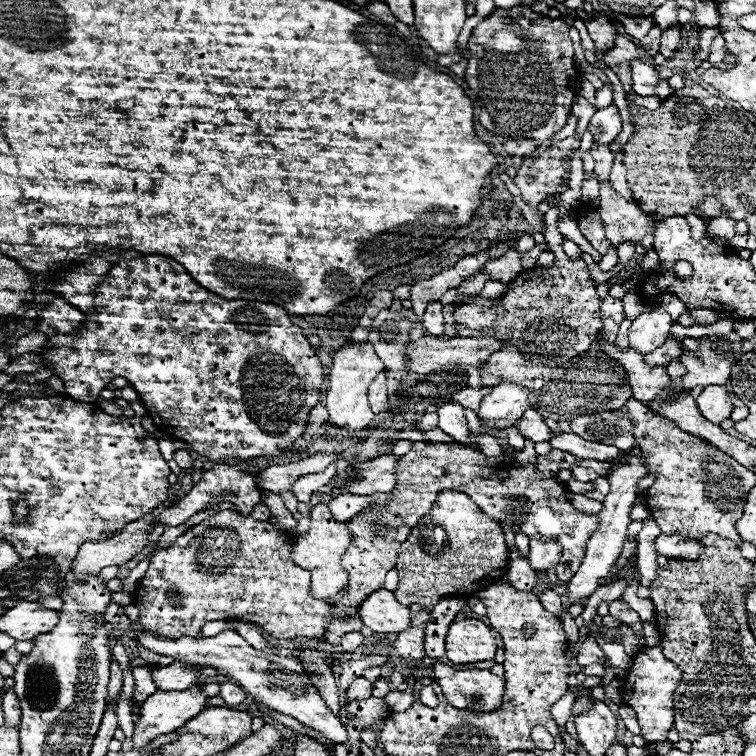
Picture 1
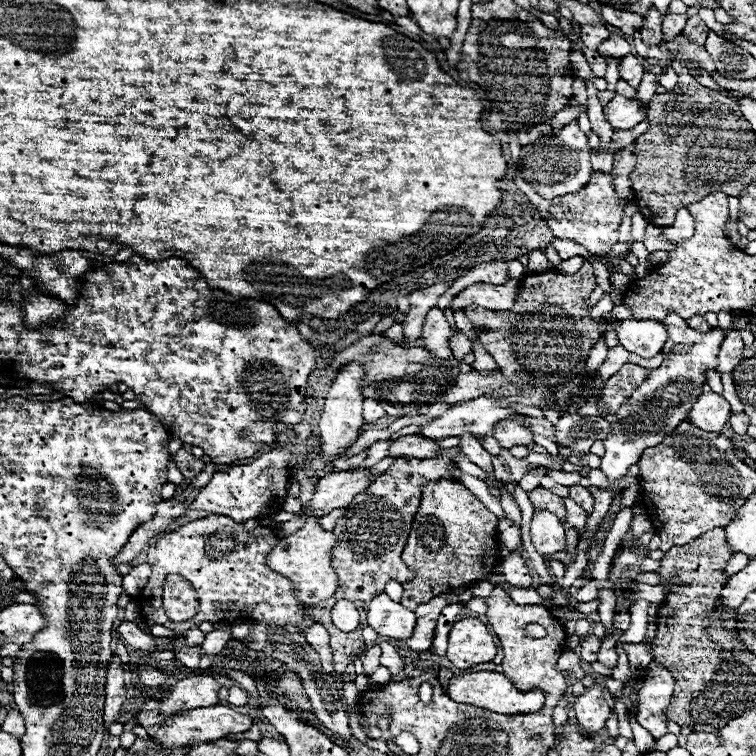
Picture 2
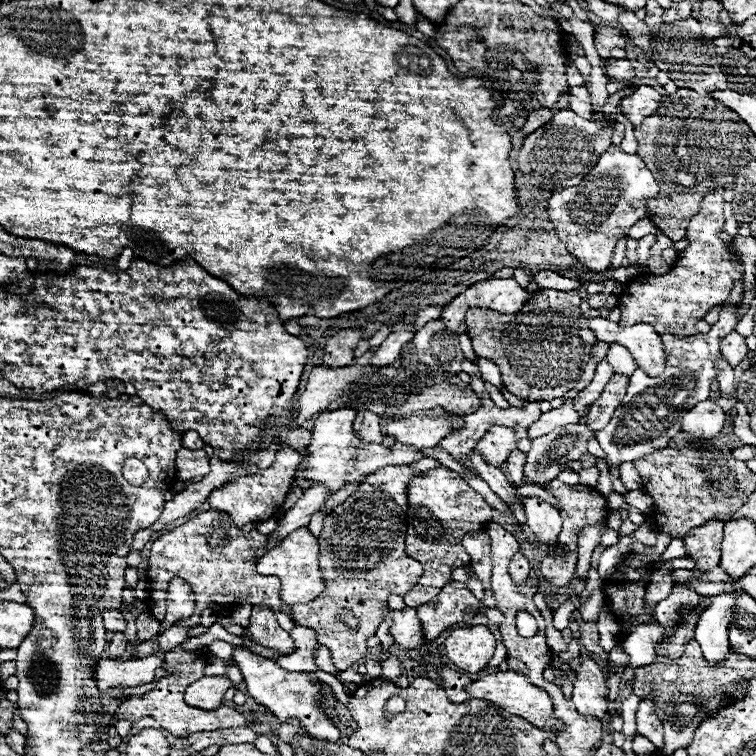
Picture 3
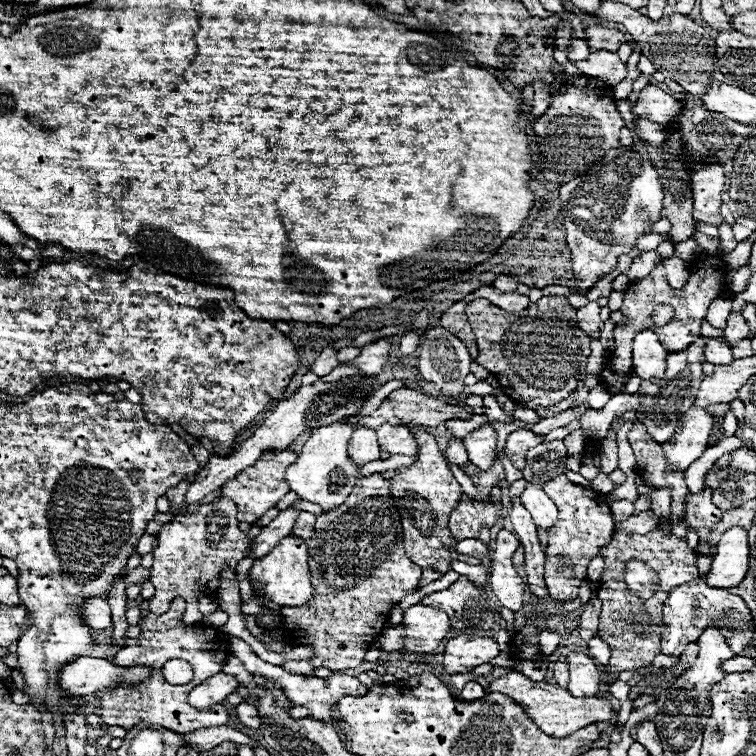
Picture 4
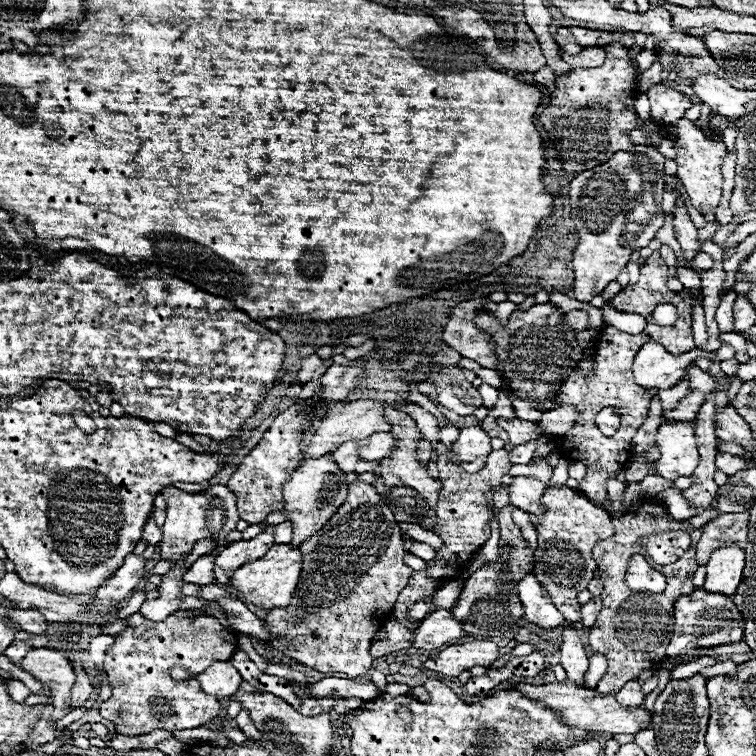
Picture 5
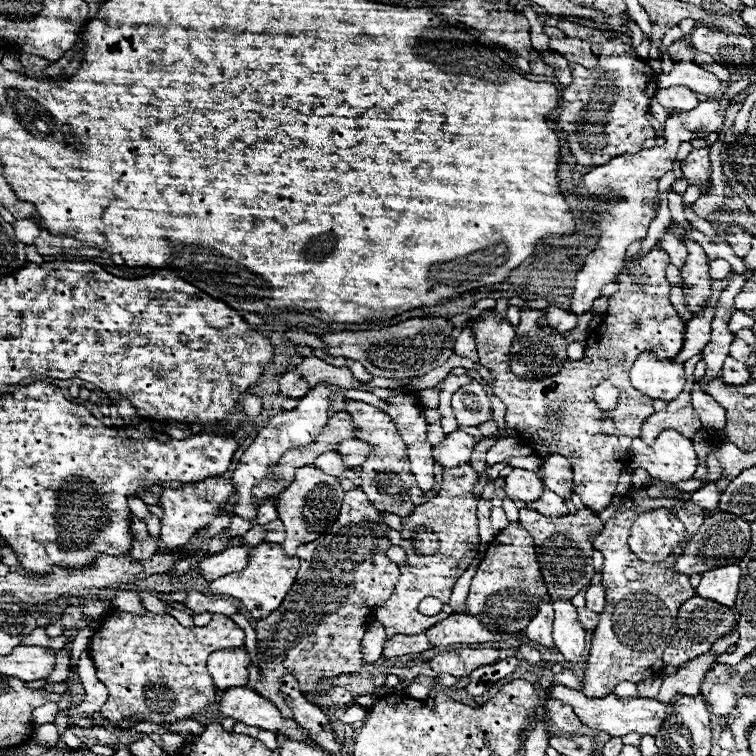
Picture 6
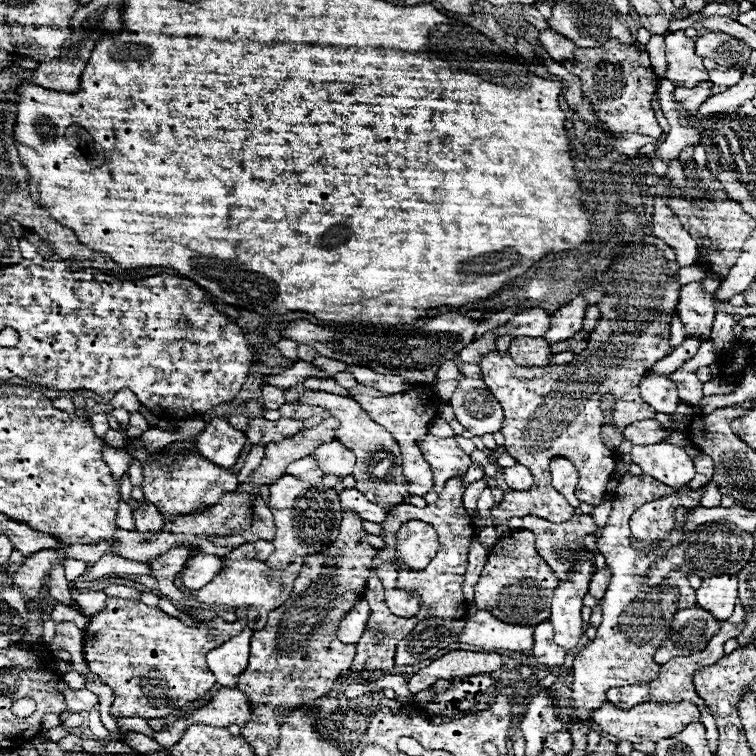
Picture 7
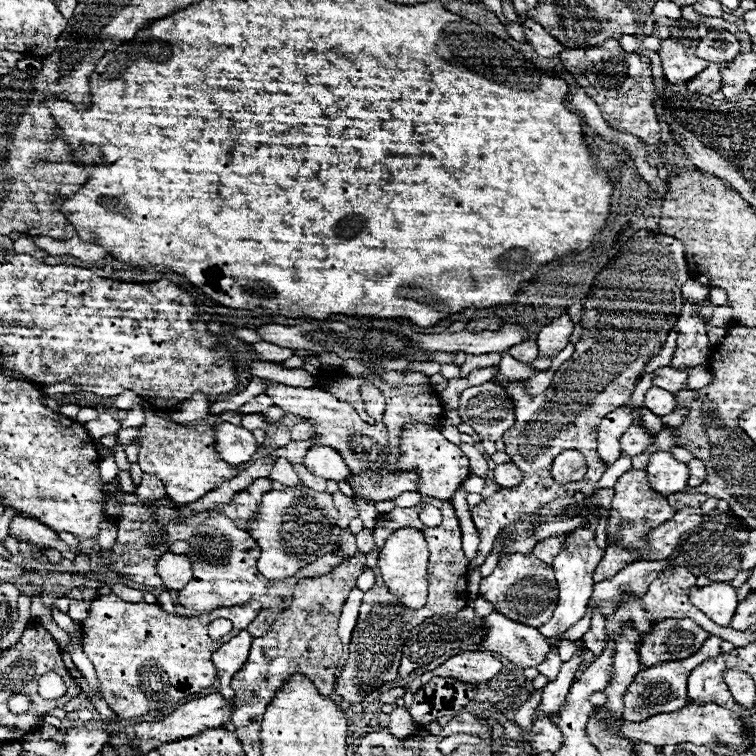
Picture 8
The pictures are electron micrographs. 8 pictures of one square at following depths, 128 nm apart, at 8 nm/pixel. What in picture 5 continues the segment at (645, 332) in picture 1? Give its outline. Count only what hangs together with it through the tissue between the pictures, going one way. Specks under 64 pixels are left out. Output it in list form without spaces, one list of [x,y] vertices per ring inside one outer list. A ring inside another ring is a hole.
[[[572,310],[566,314],[566,322],[574,328],[574,330],[586,330],[588,328],[588,312],[584,310]],[[648,340],[646,344],[642,344],[642,348],[638,350],[636,358],[634,358],[634,380],[636,384],[640,384],[642,388],[658,388],[658,390],[668,390],[672,388],[672,384],[676,384],[678,380],[684,378],[684,368],[698,356],[706,356],[708,352],[702,352],[698,348],[680,354],[680,356],[672,356],[670,352],[664,350],[664,346],[660,346],[654,340]]]

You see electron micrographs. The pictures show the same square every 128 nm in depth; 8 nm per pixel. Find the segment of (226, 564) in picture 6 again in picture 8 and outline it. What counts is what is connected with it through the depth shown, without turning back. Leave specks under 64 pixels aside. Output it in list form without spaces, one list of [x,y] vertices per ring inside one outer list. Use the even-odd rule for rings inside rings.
[[[166,552],[160,556],[158,574],[168,590],[180,590],[192,580],[192,558],[186,554]]]

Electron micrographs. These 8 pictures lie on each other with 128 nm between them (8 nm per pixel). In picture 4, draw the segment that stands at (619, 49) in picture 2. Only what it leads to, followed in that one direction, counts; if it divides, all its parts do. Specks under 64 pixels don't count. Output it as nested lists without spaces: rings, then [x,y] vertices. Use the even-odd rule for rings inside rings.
[[[588,26],[588,46],[590,52],[598,52],[598,50],[618,50],[618,46],[626,42],[626,36],[618,30],[605,28],[604,26]]]

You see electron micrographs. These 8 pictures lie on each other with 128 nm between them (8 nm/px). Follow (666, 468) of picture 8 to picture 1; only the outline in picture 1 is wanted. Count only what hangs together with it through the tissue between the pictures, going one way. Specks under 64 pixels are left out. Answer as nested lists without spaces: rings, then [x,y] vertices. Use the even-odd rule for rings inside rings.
[[[706,386],[702,390],[702,394],[696,398],[698,408],[702,412],[704,418],[720,424],[722,420],[730,418],[734,404],[732,404],[732,396],[726,390],[726,386]]]

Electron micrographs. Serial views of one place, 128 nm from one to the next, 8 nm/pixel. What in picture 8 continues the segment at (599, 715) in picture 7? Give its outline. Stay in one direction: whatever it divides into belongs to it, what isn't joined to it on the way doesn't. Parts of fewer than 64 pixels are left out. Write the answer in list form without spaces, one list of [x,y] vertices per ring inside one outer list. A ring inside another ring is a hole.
[[[688,704],[676,712],[662,712],[662,714],[650,716],[644,722],[626,722],[624,720],[616,728],[618,736],[628,738],[632,742],[648,742],[654,746],[664,746],[664,744],[680,744],[680,742],[688,740],[688,742],[704,744],[704,746],[712,748],[714,742],[720,740],[722,744],[730,746],[736,752],[746,752],[748,746],[752,744],[752,740],[748,740],[744,736],[744,730],[746,730],[746,726],[734,712],[730,712],[722,706],[716,706],[716,704],[704,704],[704,706]]]

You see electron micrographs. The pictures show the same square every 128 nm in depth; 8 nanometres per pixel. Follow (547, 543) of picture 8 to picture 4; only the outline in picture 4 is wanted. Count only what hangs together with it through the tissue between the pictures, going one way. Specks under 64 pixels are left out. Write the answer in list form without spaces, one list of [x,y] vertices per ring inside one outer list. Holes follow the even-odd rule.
[[[564,474],[546,482],[544,492],[558,506],[558,522],[548,528],[548,546],[546,546],[546,564],[544,578],[546,588],[556,600],[574,600],[578,596],[578,586],[586,578],[588,562],[598,554],[598,550],[610,544],[614,534],[614,520],[604,494],[590,488],[572,484]]]

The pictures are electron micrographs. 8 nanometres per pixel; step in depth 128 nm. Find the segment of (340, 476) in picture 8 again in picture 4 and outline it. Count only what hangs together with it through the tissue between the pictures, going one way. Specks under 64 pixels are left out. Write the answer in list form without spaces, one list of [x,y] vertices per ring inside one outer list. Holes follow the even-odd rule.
[[[382,424],[378,428],[378,444],[390,454],[414,456],[418,452],[418,442],[406,424]]]

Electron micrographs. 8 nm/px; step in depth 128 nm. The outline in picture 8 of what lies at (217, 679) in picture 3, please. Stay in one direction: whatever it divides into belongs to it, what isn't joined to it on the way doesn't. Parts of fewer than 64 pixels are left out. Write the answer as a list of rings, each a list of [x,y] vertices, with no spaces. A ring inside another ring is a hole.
[[[242,630],[238,636],[234,636],[226,644],[222,644],[212,654],[212,662],[218,670],[218,680],[220,680],[220,694],[226,700],[234,698],[234,690],[230,688],[230,680],[244,666],[244,662],[248,660],[250,644],[252,644],[252,636],[246,630]]]

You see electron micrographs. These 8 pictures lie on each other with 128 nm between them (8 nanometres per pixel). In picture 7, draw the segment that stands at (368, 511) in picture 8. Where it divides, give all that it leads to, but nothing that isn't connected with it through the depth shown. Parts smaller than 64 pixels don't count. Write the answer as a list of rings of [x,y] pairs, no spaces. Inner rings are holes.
[[[296,384],[294,388],[286,390],[286,402],[296,400],[300,404],[318,404],[324,406],[326,410],[332,412],[340,420],[340,426],[336,430],[336,440],[344,442],[348,448],[356,452],[356,466],[354,466],[354,476],[356,476],[356,488],[374,504],[382,506],[384,510],[392,510],[398,504],[408,502],[410,490],[408,490],[408,480],[402,474],[402,454],[398,442],[392,438],[392,434],[376,424],[366,410],[360,408],[360,404],[348,396],[338,396],[338,394],[328,394],[328,392],[318,392],[318,390],[304,390],[302,384]]]

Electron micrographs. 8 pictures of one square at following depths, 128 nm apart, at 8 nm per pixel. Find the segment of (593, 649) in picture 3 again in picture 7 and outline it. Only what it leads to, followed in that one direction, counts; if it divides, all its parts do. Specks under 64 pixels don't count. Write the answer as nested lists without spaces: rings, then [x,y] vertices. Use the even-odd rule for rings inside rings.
[[[608,568],[598,570],[598,572],[592,576],[592,580],[590,580],[588,594],[592,594],[592,596],[598,600],[598,604],[600,604],[600,600],[604,598],[604,592],[606,592],[608,580],[610,580],[610,572],[608,572]]]

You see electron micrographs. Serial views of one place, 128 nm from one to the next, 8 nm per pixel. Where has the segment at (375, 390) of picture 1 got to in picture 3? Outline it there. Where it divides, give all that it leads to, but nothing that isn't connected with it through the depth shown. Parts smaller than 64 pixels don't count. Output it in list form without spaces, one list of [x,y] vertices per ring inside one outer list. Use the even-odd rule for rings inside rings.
[[[366,410],[364,412],[364,422],[360,426],[360,440],[362,442],[382,442],[382,432],[380,432],[380,424],[378,424],[378,414]]]

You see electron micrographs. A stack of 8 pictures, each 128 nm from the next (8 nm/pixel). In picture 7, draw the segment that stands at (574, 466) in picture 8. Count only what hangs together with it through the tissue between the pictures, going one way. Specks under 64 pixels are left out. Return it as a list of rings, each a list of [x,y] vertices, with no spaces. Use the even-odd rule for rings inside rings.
[[[552,458],[550,462],[550,472],[552,472],[552,486],[570,502],[570,506],[578,506],[580,502],[576,500],[574,488],[578,484],[578,472],[574,468],[574,464],[566,458]]]

